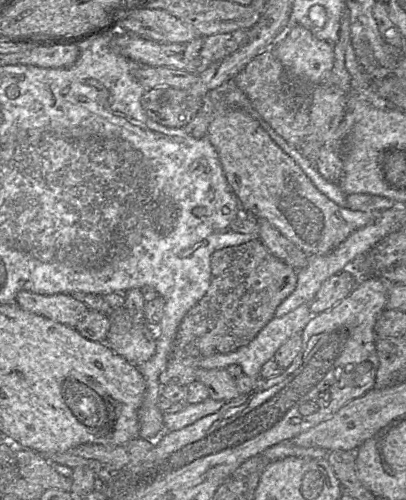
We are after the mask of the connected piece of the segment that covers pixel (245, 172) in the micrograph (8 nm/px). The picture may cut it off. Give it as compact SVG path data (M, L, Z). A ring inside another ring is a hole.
M234 108L217 109L205 135L218 153L225 178L241 208L255 218L265 218L306 255L325 255L352 232L374 221L380 211L354 211L338 206L322 194L296 164L249 114Z

